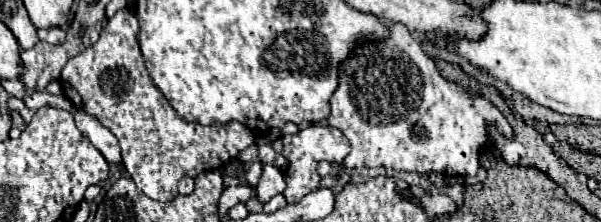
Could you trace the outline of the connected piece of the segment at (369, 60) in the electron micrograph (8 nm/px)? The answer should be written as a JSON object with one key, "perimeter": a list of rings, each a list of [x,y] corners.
{"perimeter":[[[390,24],[390,32],[392,36],[384,42],[374,42],[374,44],[366,44],[366,46],[360,46],[356,52],[354,52],[354,58],[348,58],[346,62],[342,62],[342,70],[340,70],[340,84],[338,84],[338,90],[334,92],[334,96],[330,98],[330,116],[328,116],[328,124],[338,128],[348,140],[350,140],[350,154],[344,158],[342,166],[344,168],[392,168],[392,170],[402,170],[402,172],[418,172],[418,174],[444,174],[444,176],[474,176],[476,170],[478,170],[478,152],[482,148],[482,144],[486,142],[486,124],[492,122],[498,126],[498,130],[506,136],[506,138],[512,138],[512,128],[510,124],[506,122],[506,118],[500,114],[500,110],[496,110],[486,98],[482,96],[476,96],[476,98],[470,98],[462,88],[458,88],[456,84],[450,84],[448,80],[444,80],[434,64],[434,60],[430,56],[426,56],[420,48],[420,42],[412,38],[412,34],[406,30],[406,26],[402,24]]]}

